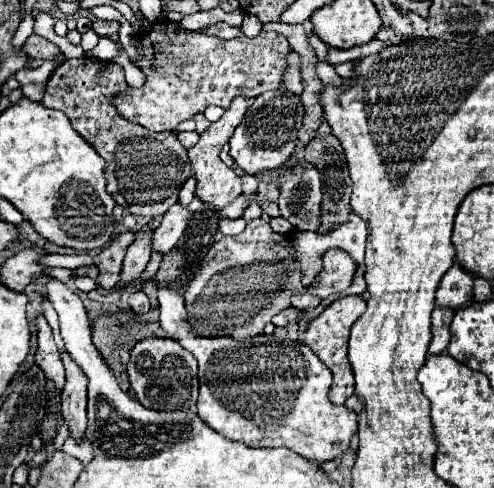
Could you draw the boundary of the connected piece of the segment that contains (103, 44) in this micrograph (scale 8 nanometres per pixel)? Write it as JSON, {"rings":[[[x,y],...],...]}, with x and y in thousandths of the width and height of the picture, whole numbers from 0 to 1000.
{"rings":[[[202,76],[198,92],[182,105],[182,113],[202,125],[227,125],[231,117],[243,113],[243,96],[227,76]]]}

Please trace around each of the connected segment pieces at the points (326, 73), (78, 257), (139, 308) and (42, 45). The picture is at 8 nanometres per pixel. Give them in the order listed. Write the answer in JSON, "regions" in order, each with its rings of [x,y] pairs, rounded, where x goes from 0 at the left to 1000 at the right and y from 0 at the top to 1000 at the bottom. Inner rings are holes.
{"regions":[[[[644,125],[640,129],[640,150],[648,158],[652,170],[668,170],[668,174],[692,174],[692,158],[680,150],[680,141],[660,129],[660,125]]],[[[150,518],[150,523],[93,523],[85,527],[85,543],[97,547],[166,547],[166,543],[186,543],[190,527],[178,518]]],[[[279,592],[279,596],[271,596],[267,605],[263,605],[263,613],[259,613],[259,625],[263,625],[263,633],[267,637],[275,637],[275,641],[300,641],[300,633],[304,633],[304,617],[300,617],[300,609],[296,609],[296,600],[287,596],[287,592]]],[[[61,72],[49,88],[49,105],[57,105],[57,113],[69,121],[105,121],[121,100],[81,72]]]]}

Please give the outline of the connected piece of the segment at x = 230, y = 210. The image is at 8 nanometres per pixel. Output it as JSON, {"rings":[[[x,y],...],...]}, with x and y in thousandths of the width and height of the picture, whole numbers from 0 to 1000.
{"rings":[[[482,404],[482,408],[474,408],[466,420],[457,420],[457,424],[445,424],[441,432],[445,432],[445,441],[449,441],[449,445],[478,449],[478,445],[490,445],[490,432],[494,432],[494,424],[498,424],[498,412],[494,412],[494,404]]]}

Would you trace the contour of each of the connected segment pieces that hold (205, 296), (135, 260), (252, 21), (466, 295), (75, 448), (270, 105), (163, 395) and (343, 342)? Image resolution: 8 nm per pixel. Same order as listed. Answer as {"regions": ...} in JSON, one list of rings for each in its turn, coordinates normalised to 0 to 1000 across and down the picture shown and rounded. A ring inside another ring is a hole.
{"regions":[[[[530,449],[502,453],[498,469],[478,486],[449,486],[441,498],[433,498],[421,510],[421,523],[409,531],[405,547],[389,559],[389,572],[372,584],[372,613],[381,629],[381,662],[385,670],[409,686],[409,691],[437,691],[453,686],[466,695],[506,695],[530,682],[538,662],[551,658],[559,641],[567,641],[575,629],[583,629],[583,613],[603,600],[628,600],[644,609],[664,609],[672,600],[692,600],[717,572],[721,559],[721,535],[700,518],[696,510],[672,506],[652,523],[652,555],[640,564],[636,580],[615,588],[611,584],[611,551],[595,527],[595,486],[587,477],[555,477],[551,465]]],[[[300,473],[300,482],[275,482],[275,498],[259,506],[243,559],[243,584],[259,584],[263,576],[279,572],[296,551],[296,539],[308,518],[308,482],[312,473]]],[[[494,31],[494,47],[486,55],[486,64],[498,72],[498,76],[514,76],[530,64],[530,47],[518,31]]],[[[919,539],[919,547],[907,551],[891,576],[891,588],[883,596],[883,625],[911,633],[935,629],[943,617],[955,613],[955,576],[960,564]]],[[[134,900],[134,904],[130,904],[126,924],[130,924],[130,928],[138,928],[138,932],[158,936],[170,953],[186,941],[186,912],[182,912],[174,900],[166,900],[162,908],[154,908],[154,900]]],[[[543,186],[534,195],[522,195],[510,203],[510,215],[502,219],[490,252],[478,260],[474,277],[466,281],[466,318],[478,330],[478,342],[486,342],[494,355],[518,359],[530,346],[555,346],[567,342],[599,305],[603,293],[603,264],[611,260],[611,211],[607,199],[595,191],[567,191],[567,186]]],[[[291,691],[275,699],[263,719],[263,740],[255,748],[263,789],[275,805],[275,818],[320,842],[356,842],[356,838],[393,838],[401,818],[401,744],[385,719],[364,711],[352,695],[336,691]]],[[[700,605],[680,613],[672,625],[664,625],[656,633],[656,641],[648,650],[640,650],[628,666],[623,678],[615,686],[615,703],[644,727],[648,740],[656,740],[656,748],[672,760],[672,793],[668,793],[668,822],[676,830],[696,830],[696,822],[717,809],[717,768],[713,768],[713,752],[704,744],[704,686],[709,686],[709,670],[713,662],[741,637],[741,609],[737,605]]]]}

